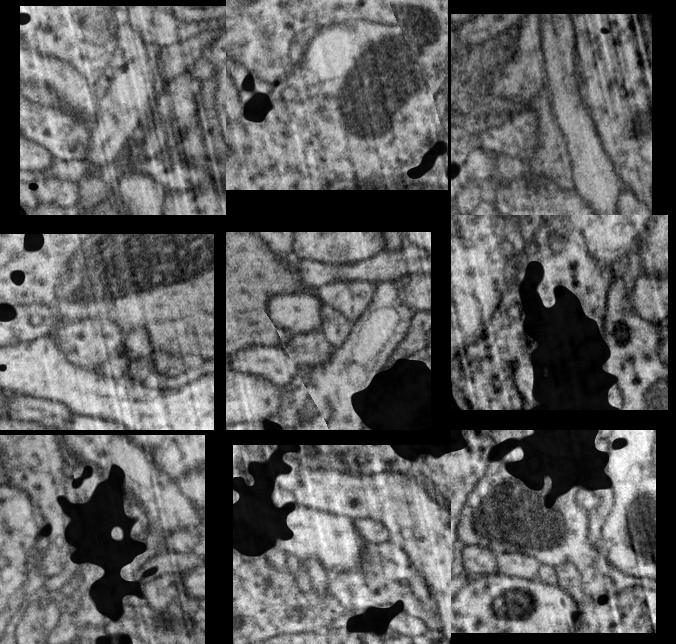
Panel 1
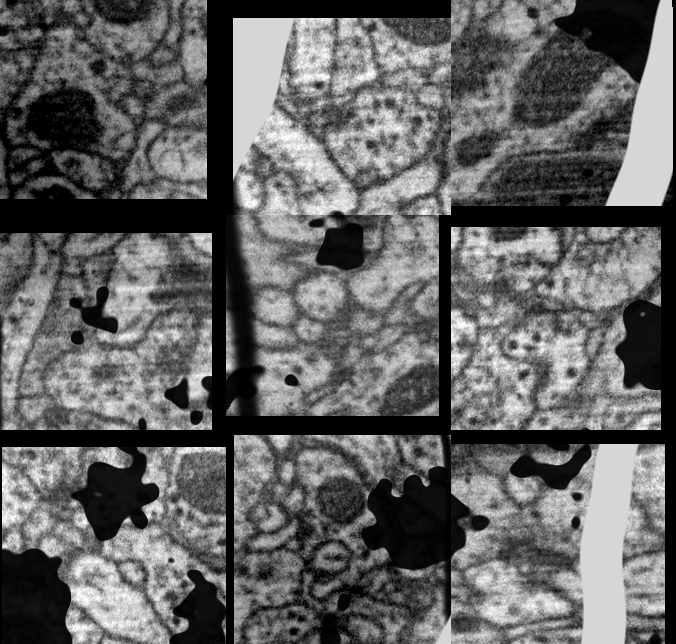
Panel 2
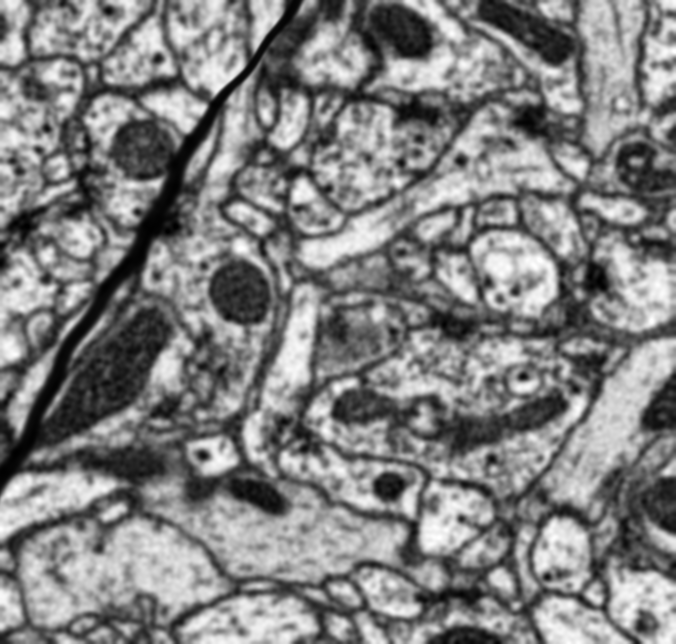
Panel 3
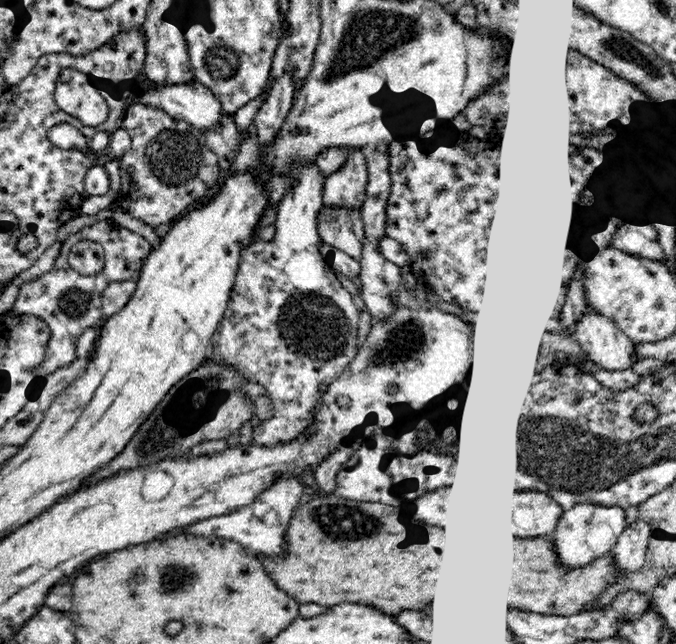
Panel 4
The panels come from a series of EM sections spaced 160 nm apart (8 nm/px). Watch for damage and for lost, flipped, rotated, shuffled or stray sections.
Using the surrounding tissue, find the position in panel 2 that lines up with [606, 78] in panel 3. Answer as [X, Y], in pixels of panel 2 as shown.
[152, 25]

